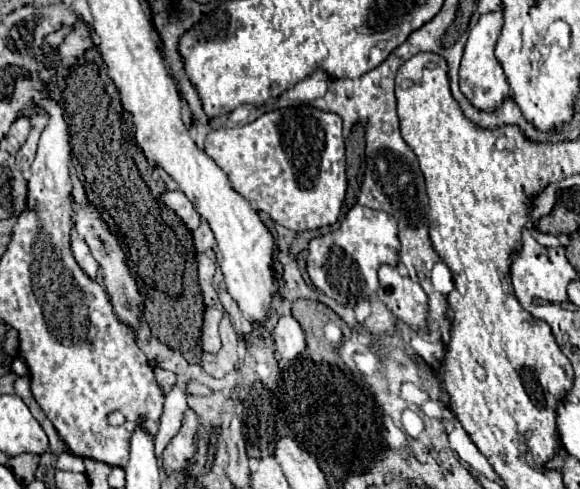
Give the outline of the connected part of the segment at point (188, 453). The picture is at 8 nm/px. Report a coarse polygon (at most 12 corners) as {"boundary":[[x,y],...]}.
{"boundary":[[186,411],[178,435],[164,449],[164,469],[180,471],[194,453],[198,417]]}

